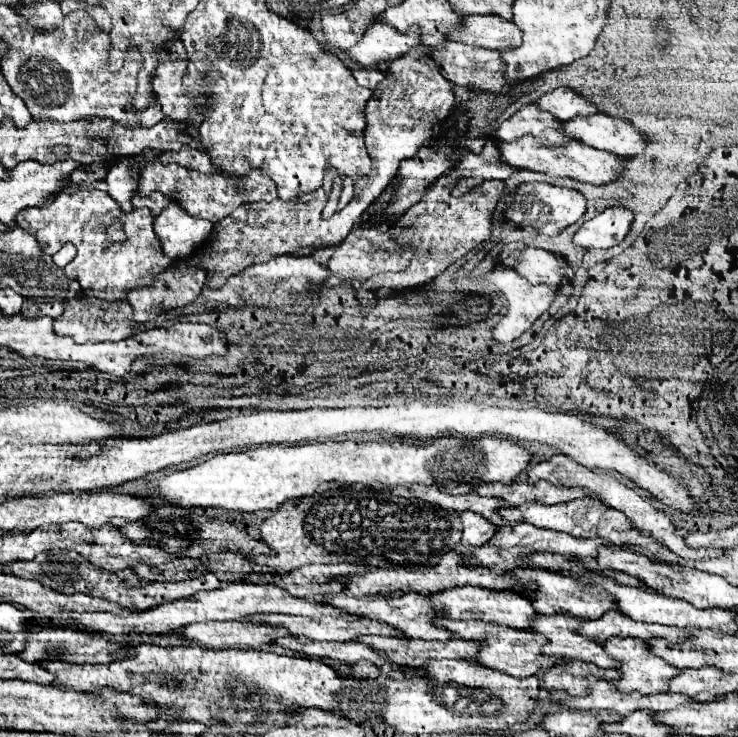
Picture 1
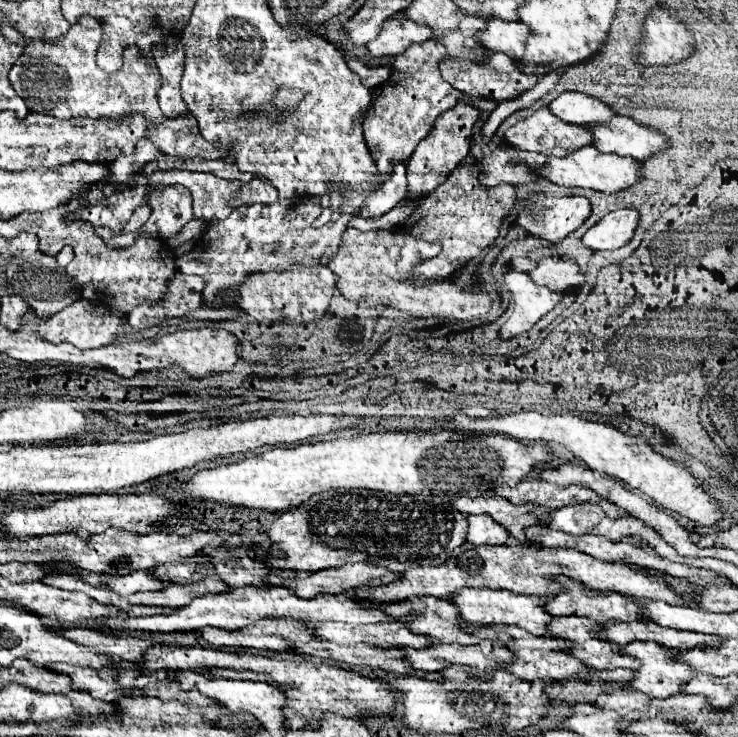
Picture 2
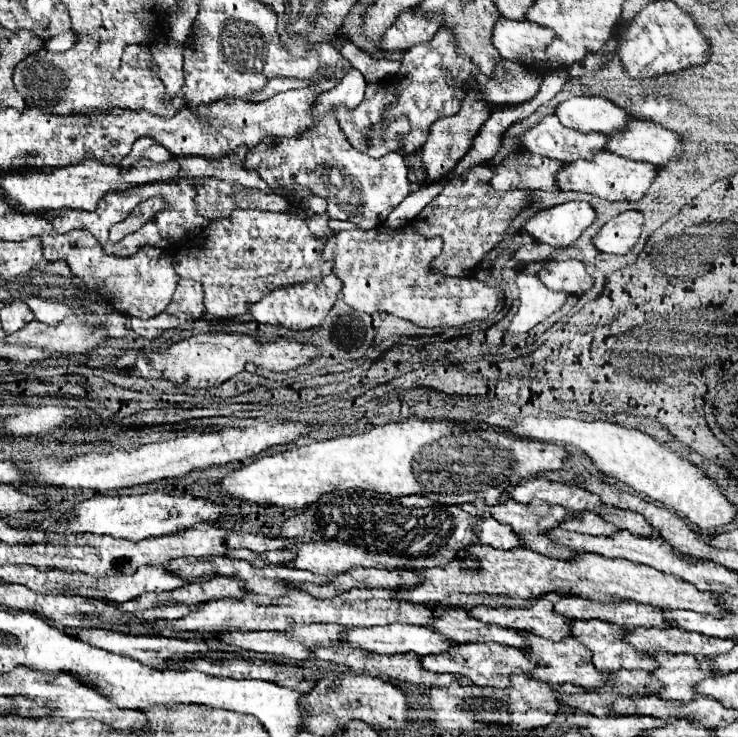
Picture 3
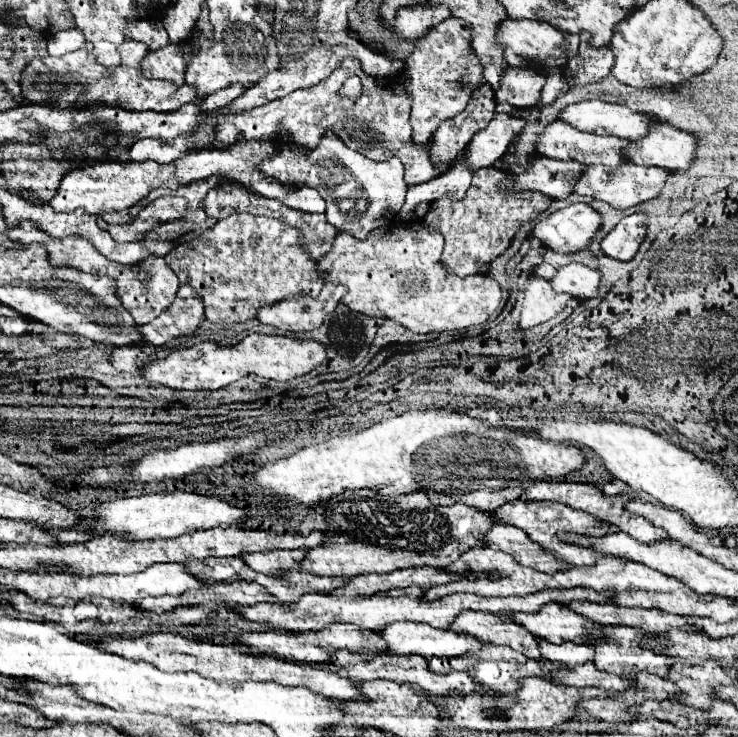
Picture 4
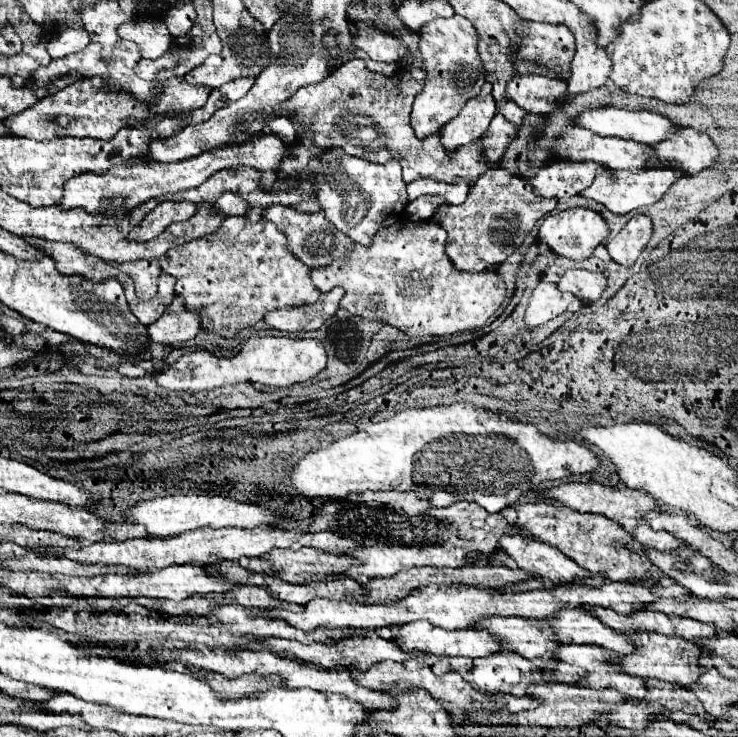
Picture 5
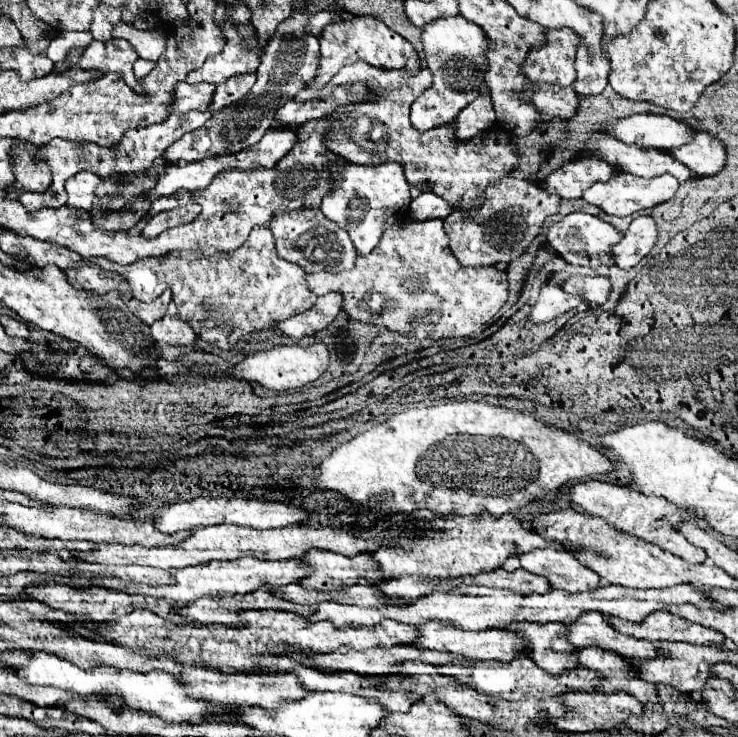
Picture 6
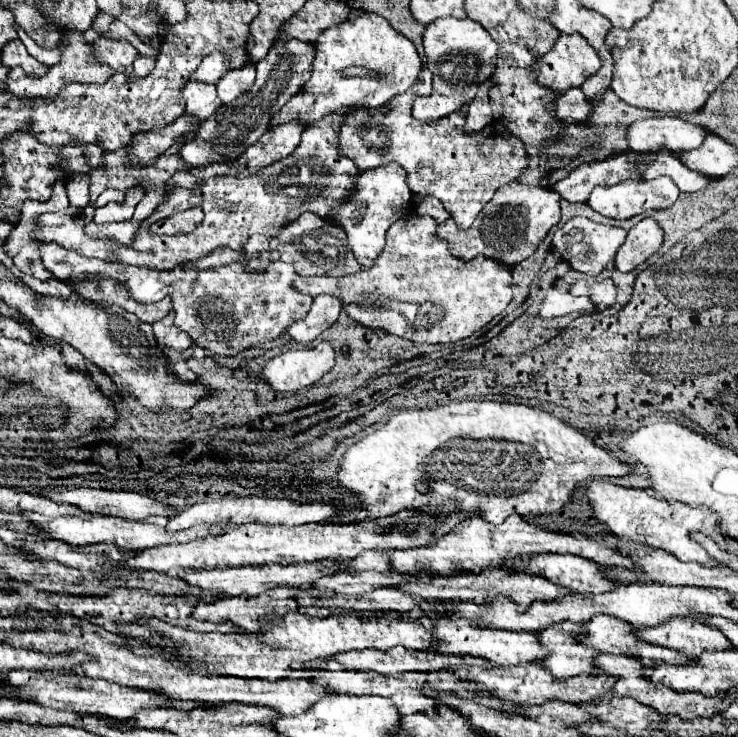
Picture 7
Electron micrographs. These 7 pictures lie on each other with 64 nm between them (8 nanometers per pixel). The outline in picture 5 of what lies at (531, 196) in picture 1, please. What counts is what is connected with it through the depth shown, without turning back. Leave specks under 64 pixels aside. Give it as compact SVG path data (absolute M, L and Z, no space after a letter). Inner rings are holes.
M568 208L562 210L560 214L546 216L538 228L538 240L548 244L552 252L566 256L570 260L584 260L592 256L594 248L606 238L606 234L608 234L608 224L604 222L604 218L588 208Z

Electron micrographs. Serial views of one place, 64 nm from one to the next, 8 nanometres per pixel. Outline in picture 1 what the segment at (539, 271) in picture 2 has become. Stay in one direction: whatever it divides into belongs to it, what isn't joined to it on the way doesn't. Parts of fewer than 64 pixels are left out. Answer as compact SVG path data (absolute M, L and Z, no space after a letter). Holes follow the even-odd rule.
M526 246L526 248L514 250L508 256L508 264L512 266L514 272L518 272L520 276L526 276L528 282L548 284L548 286L556 288L562 280L560 268L566 262L562 258L558 258L556 254L552 254L552 252Z

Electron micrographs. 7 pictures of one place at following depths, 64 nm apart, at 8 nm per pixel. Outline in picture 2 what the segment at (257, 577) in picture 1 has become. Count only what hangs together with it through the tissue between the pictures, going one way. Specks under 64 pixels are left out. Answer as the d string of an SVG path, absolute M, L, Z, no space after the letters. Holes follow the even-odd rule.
M344 564L340 568L326 568L316 572L296 572L296 578L286 582L286 588L300 598L314 598L318 594L340 594L368 582L392 582L400 572L392 572L372 564Z

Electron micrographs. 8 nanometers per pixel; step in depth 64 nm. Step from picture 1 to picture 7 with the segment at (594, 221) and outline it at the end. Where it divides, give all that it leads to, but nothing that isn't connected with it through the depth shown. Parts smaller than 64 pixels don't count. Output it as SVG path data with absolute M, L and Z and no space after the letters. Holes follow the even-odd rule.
M652 218L640 220L628 230L624 244L616 252L616 268L620 272L630 272L652 256L662 244L662 230Z

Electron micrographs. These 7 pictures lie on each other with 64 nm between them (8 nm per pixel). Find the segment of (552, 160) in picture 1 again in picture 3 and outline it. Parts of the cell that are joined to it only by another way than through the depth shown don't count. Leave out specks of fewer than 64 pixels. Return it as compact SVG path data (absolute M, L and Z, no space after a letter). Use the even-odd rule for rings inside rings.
M594 152L590 160L574 160L566 162L556 172L556 182L560 190L578 190L602 196L606 200L638 200L648 186L652 184L652 178L656 174L654 164L644 164L636 160L626 160L622 156L616 156L612 152Z

